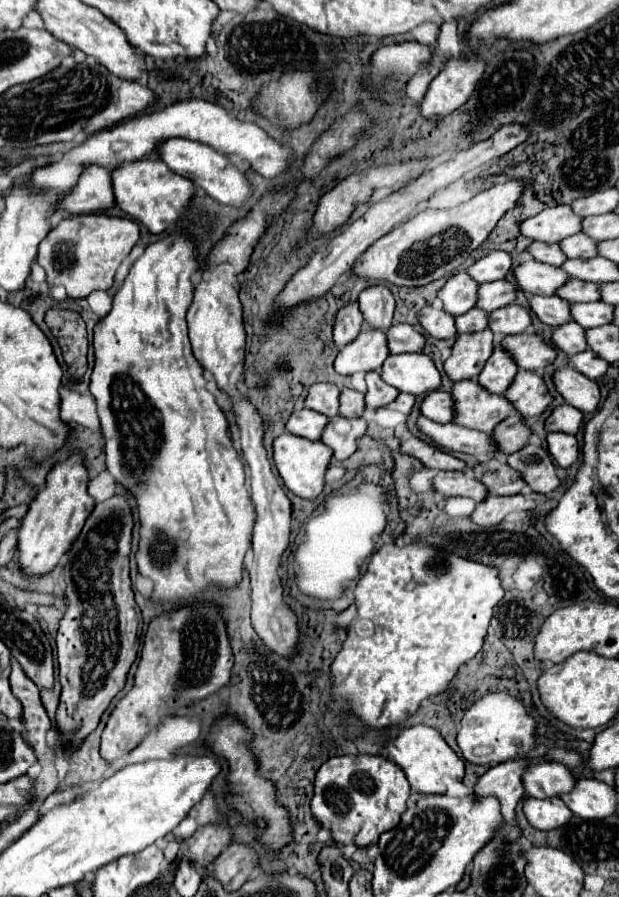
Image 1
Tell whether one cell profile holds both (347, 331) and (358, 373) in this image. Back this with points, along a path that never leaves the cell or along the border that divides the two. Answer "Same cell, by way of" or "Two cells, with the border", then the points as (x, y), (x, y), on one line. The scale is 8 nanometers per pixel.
Two cells, with the border (338, 349), (343, 348), (343, 346), (346, 346), (351, 342), (354, 342), (355, 338), (358, 338), (358, 335), (361, 333), (361, 330), (365, 328)

